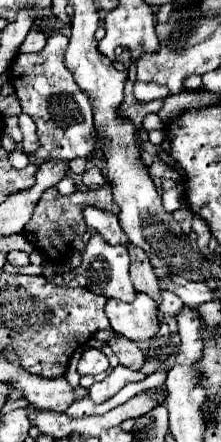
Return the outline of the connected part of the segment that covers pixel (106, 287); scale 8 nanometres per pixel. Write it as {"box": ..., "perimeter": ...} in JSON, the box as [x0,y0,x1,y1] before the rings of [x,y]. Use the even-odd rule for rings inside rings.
{"box":[78,233,136,303],"perimeter":[[[96,233],[86,243],[78,273],[86,277],[88,289],[94,295],[104,295],[130,303],[136,297],[136,289],[130,281],[128,269],[128,249],[124,245],[112,247]]]}

